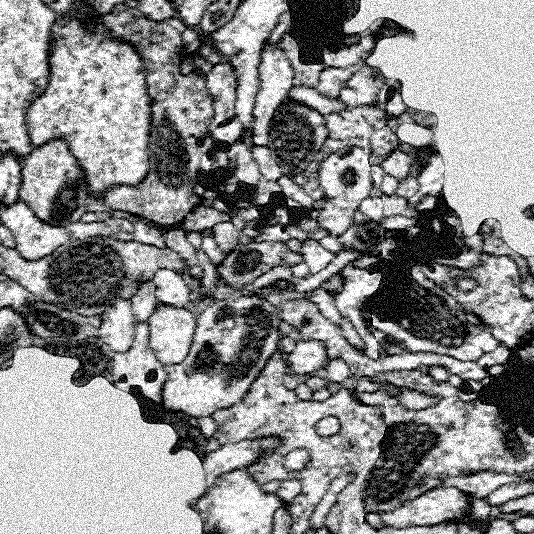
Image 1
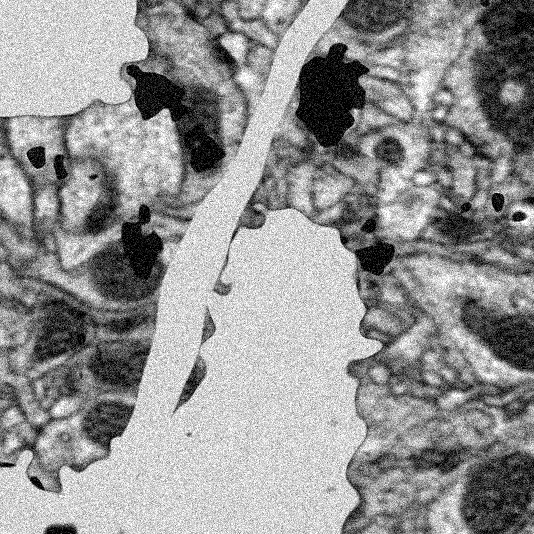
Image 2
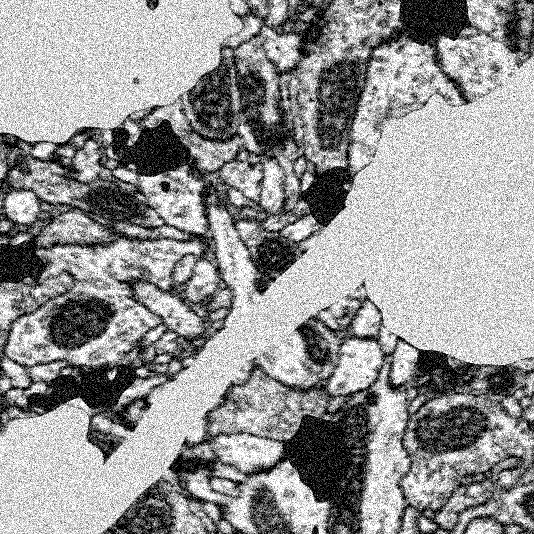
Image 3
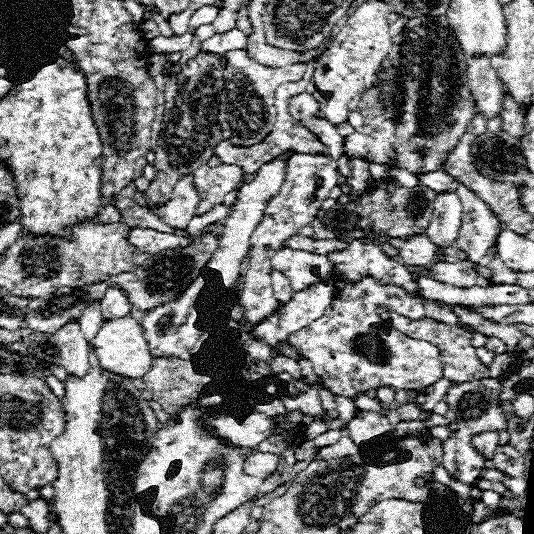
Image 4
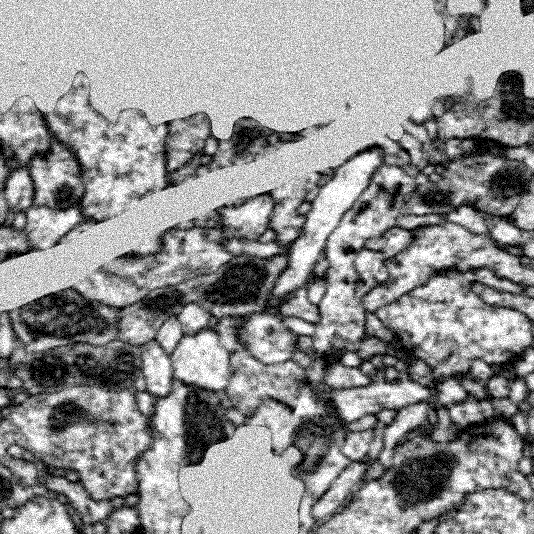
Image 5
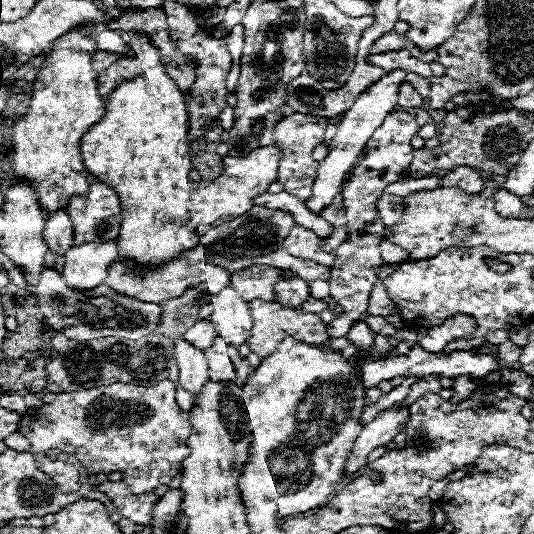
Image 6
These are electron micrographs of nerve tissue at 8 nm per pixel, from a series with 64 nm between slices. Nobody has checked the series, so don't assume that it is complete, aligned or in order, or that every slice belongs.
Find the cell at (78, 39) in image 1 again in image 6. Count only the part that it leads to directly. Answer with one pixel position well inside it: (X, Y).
(143, 148)

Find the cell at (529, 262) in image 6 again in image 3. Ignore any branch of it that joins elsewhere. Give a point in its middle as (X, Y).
(92, 329)

